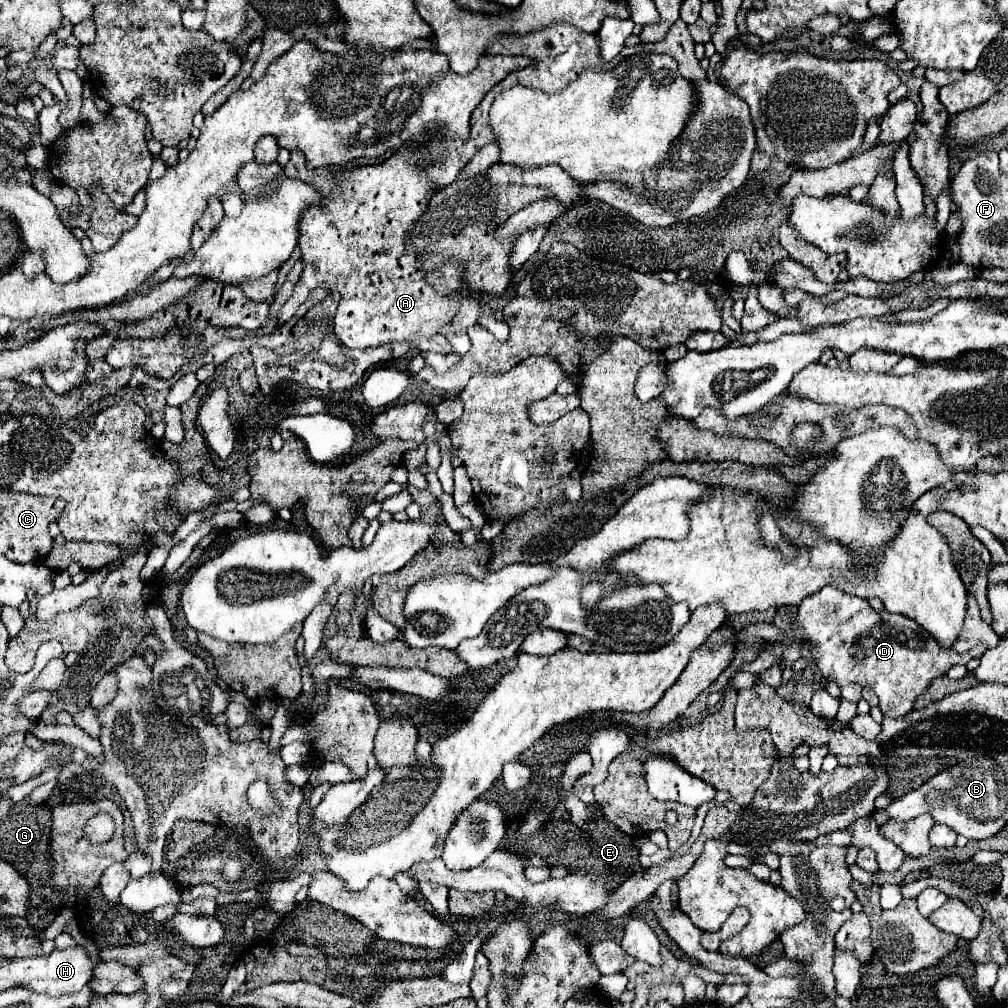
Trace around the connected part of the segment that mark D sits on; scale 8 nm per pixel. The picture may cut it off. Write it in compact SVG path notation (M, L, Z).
M832 585L822 587L798 605L792 629L798 641L810 645L810 657L824 679L840 687L858 683L874 691L884 717L906 715L932 679L946 675L954 665L966 665L970 657L980 657L986 651L976 647L970 653L958 655L954 649L942 649L916 621L898 613L878 613L866 599L842 593Z

